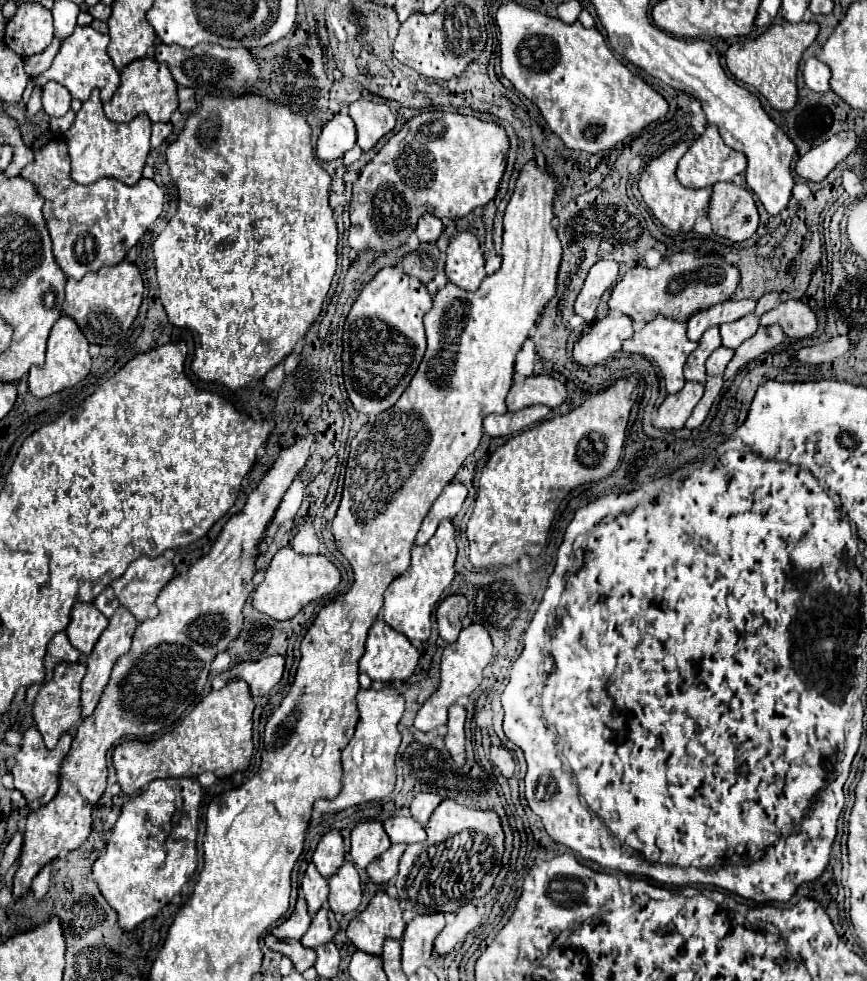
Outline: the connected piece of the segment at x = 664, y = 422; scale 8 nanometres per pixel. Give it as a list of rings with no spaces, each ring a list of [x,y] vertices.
[[[686,382],[686,386],[678,392],[668,396],[660,408],[656,418],[652,420],[654,428],[660,430],[680,430],[684,428],[688,416],[692,414],[694,406],[704,394],[704,386],[700,382]]]

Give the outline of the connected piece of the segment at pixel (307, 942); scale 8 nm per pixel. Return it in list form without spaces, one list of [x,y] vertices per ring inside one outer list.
[[[324,906],[316,912],[308,932],[300,938],[300,942],[306,948],[318,948],[318,946],[330,942],[336,932],[338,932],[338,922],[334,918],[334,912],[328,906]]]

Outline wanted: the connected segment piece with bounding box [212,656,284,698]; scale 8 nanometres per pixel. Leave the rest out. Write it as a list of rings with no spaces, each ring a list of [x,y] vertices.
[[[268,656],[258,662],[240,662],[232,670],[218,674],[212,680],[212,688],[222,688],[232,678],[242,678],[248,682],[252,690],[252,698],[260,698],[268,694],[282,678],[284,672],[284,658],[282,656]]]

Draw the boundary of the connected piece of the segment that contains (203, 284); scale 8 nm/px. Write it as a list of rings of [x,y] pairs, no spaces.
[[[244,94],[230,100],[204,96],[200,108],[188,116],[178,140],[168,146],[166,162],[170,166],[170,176],[178,188],[180,202],[176,214],[152,244],[158,284],[160,284],[160,300],[174,326],[192,328],[200,334],[202,354],[194,356],[192,372],[202,380],[218,382],[236,392],[246,384],[250,384],[252,380],[262,380],[268,370],[280,364],[294,350],[298,340],[308,332],[308,328],[314,324],[314,320],[322,310],[322,302],[336,272],[336,242],[338,242],[336,222],[332,216],[332,208],[328,206],[330,174],[318,164],[318,160],[312,154],[310,126],[306,124],[306,120],[296,112],[292,112],[288,106],[282,106],[276,100],[270,100],[268,96],[262,94]]]

